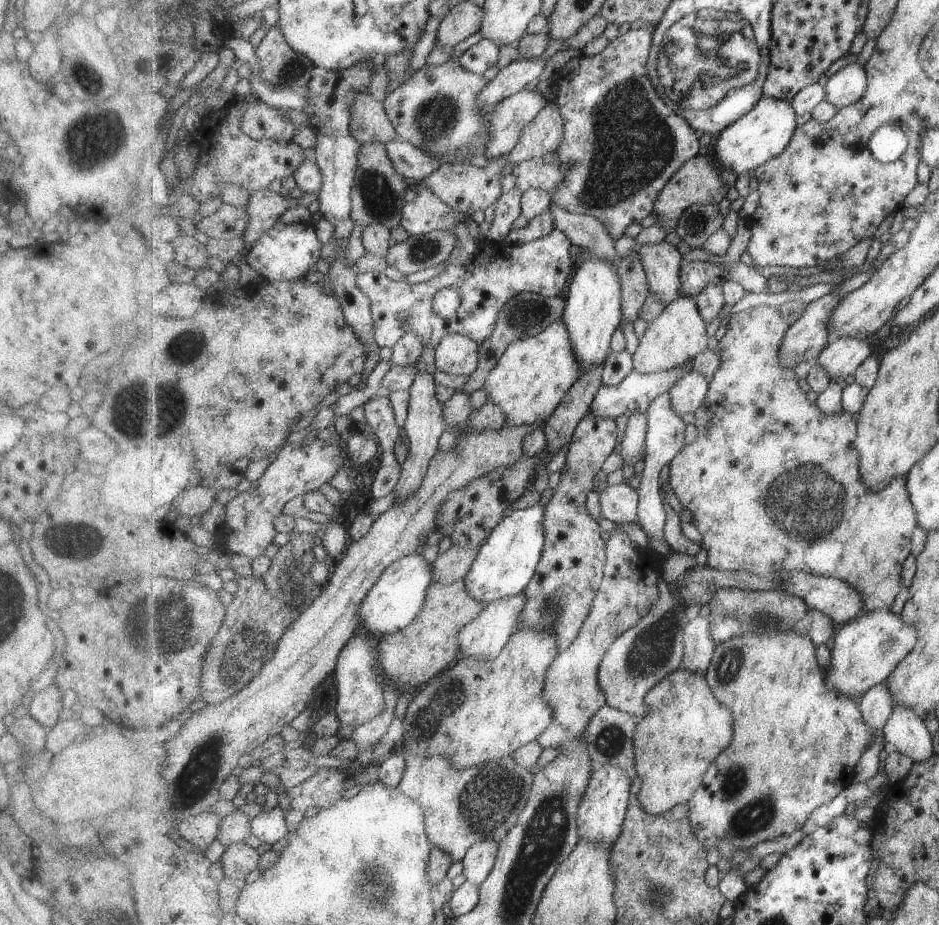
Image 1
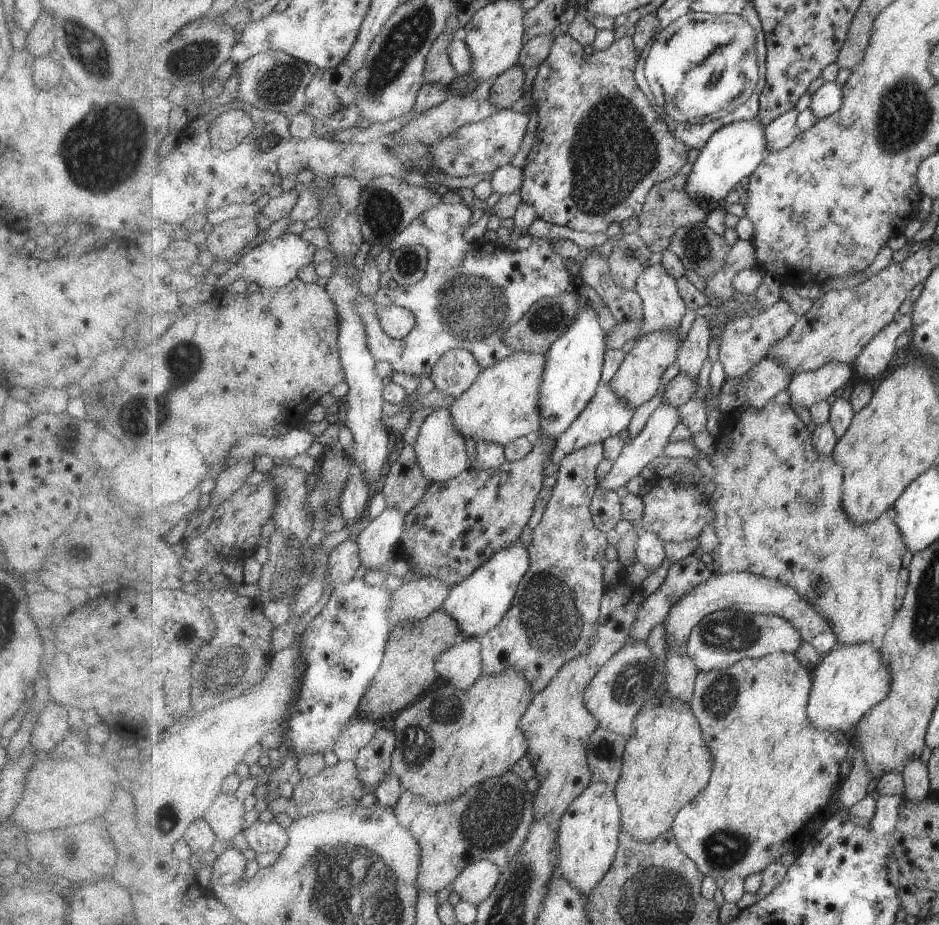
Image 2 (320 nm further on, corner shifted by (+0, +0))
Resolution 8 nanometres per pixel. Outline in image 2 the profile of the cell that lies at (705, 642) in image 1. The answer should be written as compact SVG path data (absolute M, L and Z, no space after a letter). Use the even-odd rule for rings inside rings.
M677 651L667 653L666 662L667 674L665 679L667 694L689 705L694 695L694 688L697 684L696 680L700 670L689 655L680 655Z

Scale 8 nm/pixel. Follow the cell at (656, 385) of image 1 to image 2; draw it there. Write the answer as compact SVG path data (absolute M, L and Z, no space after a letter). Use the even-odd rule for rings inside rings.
M601 384L589 406L579 415L570 429L557 440L555 450L550 456L551 462L559 465L569 453L592 444L601 443L603 440L611 438L611 436L617 436L621 430L625 430L631 424L633 414L635 414L635 409L630 407L627 401L622 401L614 393L610 384Z

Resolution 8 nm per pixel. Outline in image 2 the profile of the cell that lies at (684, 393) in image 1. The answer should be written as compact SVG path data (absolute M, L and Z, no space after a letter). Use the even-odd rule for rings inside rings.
M661 402L647 420L642 431L633 440L627 441L621 456L614 462L609 474L600 481L599 487L608 491L622 492L622 486L629 484L635 476L639 476L657 456L663 455L668 445L667 442L669 442L669 436L673 434L673 430L677 428L681 420L678 408L669 402Z

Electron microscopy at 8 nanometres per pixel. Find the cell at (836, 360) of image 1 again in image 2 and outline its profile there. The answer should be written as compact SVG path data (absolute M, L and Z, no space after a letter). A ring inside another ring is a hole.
M827 363L816 371L802 372L792 378L788 391L791 400L797 406L810 410L814 404L819 404L837 396L853 378L853 368L845 363Z

